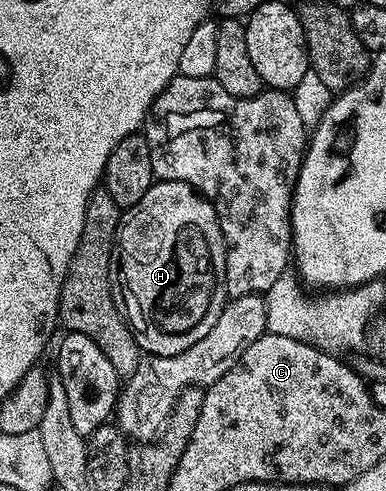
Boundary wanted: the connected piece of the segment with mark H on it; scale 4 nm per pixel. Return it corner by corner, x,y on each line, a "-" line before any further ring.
152,181
149,191
145,191
133,207
122,210
115,232
115,248
117,297
127,324
144,354
152,357
181,355
181,351
193,347
197,339
205,339
205,335
209,335
229,298
225,283
227,245
223,242
217,211
206,197
202,197
189,183

